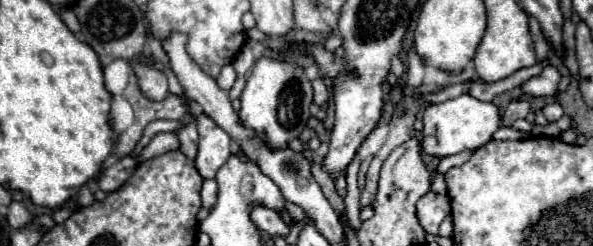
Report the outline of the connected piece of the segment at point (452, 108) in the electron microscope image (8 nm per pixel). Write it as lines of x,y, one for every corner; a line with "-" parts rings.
463,94
453,100
431,104
423,114
423,140
421,148
431,156
451,156
463,150
477,150
485,146
493,134
501,128
499,108
493,102
481,102
469,94

